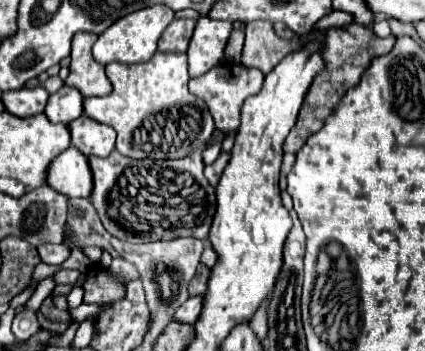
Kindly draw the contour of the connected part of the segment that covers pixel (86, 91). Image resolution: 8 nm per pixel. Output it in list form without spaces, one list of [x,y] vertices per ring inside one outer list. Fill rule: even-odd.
[[[77,32],[71,46],[71,66],[65,80],[67,86],[75,86],[85,98],[105,96],[111,92],[111,82],[105,76],[105,68],[93,58],[91,46],[97,40],[95,34]]]

